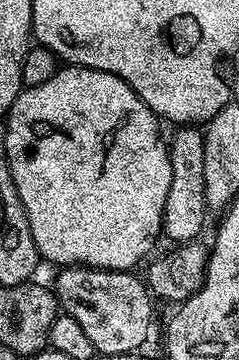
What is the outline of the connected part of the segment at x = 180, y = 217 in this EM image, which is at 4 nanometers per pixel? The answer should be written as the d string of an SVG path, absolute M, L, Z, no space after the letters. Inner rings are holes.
M192 124L181 125L177 130L180 131L170 138L168 147L172 175L162 230L165 235L169 234L173 238L173 243L183 244L201 237L199 234L204 226L204 217L209 217L210 211L206 204L204 187L204 135Z

